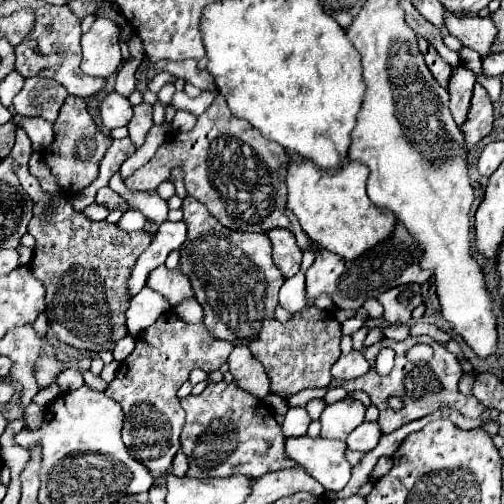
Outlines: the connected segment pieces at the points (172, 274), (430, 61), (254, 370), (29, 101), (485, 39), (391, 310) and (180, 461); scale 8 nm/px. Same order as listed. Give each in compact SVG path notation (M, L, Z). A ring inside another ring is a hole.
M159 266L149 274L147 286L157 290L171 304L171 308L179 306L183 300L193 298L189 278L183 276L179 270L167 270L165 266Z
M417 38L417 44L419 44L419 50L421 50L423 58L425 58L425 64L427 64L427 68L431 70L431 74L435 76L435 80L437 80L443 88L447 88L449 78L451 78L451 72L453 72L451 66L441 60L441 56L437 54L437 50L431 48L431 44L427 44L427 40Z
M238 345L231 352L227 364L240 388L251 392L258 399L263 399L269 394L269 378L263 372L263 366L251 358L249 348Z
M27 78L23 90L13 98L13 108L23 118L43 118L54 122L67 92L47 78Z
M447 12L445 28L463 46L475 50L479 56L491 52L491 44L495 42L497 36L495 24L489 18L481 18L481 16L457 16L453 12Z
M419 284L397 286L379 294L377 300L385 308L383 318L389 324L405 324L411 318L413 308L421 304L421 286Z
M179 450L175 454L175 460L173 460L173 468L171 470L173 470L175 476L185 476L185 472L187 472L187 458L185 458L183 450Z

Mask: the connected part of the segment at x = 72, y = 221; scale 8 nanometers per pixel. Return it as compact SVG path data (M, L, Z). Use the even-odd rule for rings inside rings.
M18 127L11 158L15 160L15 174L23 190L35 202L29 234L37 240L37 246L29 266L33 276L41 280L47 290L49 328L61 342L79 350L113 350L117 340L127 336L125 312L129 306L127 280L131 276L131 268L135 266L135 260L141 256L141 252L151 244L153 236L145 232L125 232L117 224L109 224L105 220L93 222L83 212L73 210L65 196L51 198L41 190L39 180L29 174L27 162L31 152L31 140ZM45 206L53 208L53 216L47 222L39 222L39 208ZM139 236L143 238L143 248L139 246Z

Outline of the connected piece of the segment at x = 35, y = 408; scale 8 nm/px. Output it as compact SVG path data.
M32 402L24 410L24 420L26 425L33 429L40 427L44 419L44 409Z

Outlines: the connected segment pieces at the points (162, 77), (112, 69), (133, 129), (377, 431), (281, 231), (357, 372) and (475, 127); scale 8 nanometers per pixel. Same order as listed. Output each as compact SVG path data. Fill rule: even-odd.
M161 72L161 74L157 74L157 76L155 76L155 78L149 82L149 90L157 94L157 92L159 92L159 90L161 90L165 84L175 82L175 80L177 80L175 76L171 76L171 74L163 74L163 72Z
M97 16L91 30L81 36L81 48L83 48L83 62L81 70L89 76L109 78L117 72L121 66L121 50L117 42L119 28L109 18Z
M141 102L133 110L135 110L135 114L133 114L131 122L127 124L129 138L131 138L131 142L137 148L141 148L143 142L145 142L145 138L147 138L147 134L149 134L149 130L151 130L151 126L153 126L153 118L151 118L153 116L153 106Z
M363 422L359 424L351 436L347 438L347 448L349 450L361 450L361 452L369 452L375 448L375 444L379 444L381 438L381 428L379 422Z
M273 228L267 232L273 244L273 260L285 278L291 278L299 272L301 250L295 242L295 236L285 228Z
M351 350L349 354L341 354L339 360L335 362L335 366L331 368L331 374L335 378L357 378L357 376L363 376L365 372L369 370L369 362L365 360L363 352L359 350Z
M475 84L473 98L471 98L471 110L467 114L467 122L461 126L467 138L467 146L473 148L483 136L491 132L491 126L493 126L491 100L487 96L487 90L481 84Z

